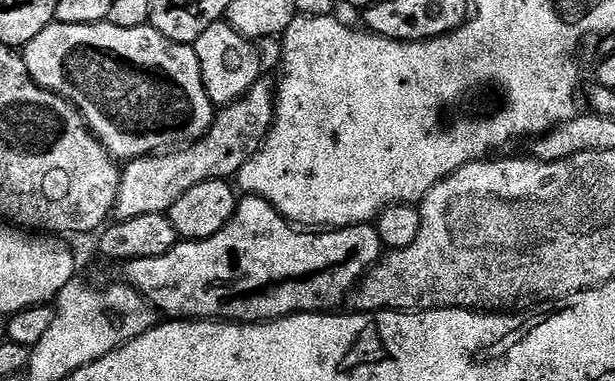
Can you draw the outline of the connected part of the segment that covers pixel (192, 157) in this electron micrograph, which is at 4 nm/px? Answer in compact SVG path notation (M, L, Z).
M262 78L258 80L255 86L251 86L251 90L247 90L247 94L243 94L243 98L239 98L233 104L224 105L214 115L213 124L205 131L205 135L200 140L190 143L188 146L182 147L180 150L165 150L160 154L140 156L138 160L128 161L121 168L121 185L119 186L119 194L117 195L117 205L113 208L113 216L117 220L126 220L127 218L139 218L139 214L159 214L160 212L168 213L171 206L175 206L175 202L179 202L179 198L183 198L183 194L187 194L187 190L191 190L191 186L199 186L199 182L207 182L208 180L229 180L236 177L237 171L256 156L257 151L265 145L265 140L269 137L269 131L273 125L273 113L275 111L275 88L272 83L268 84L268 79Z

